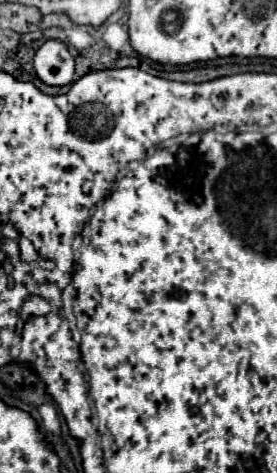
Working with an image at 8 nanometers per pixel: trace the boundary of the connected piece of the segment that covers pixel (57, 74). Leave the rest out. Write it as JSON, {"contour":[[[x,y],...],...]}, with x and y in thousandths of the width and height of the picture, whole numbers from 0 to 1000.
{"contour":[[[170,85],[126,114],[119,140],[134,161],[177,182],[235,182],[264,169],[271,127],[220,85]]]}

